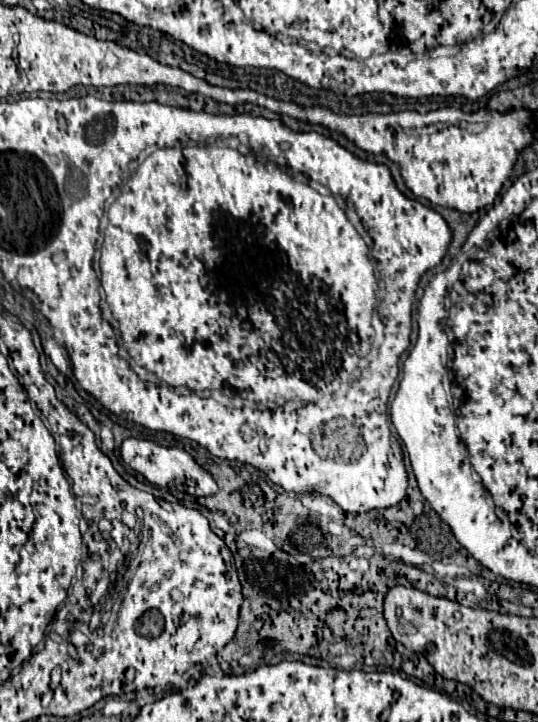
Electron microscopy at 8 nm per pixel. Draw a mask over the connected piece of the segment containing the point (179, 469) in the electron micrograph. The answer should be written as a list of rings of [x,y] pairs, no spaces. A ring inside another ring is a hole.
[[[128,438],[120,446],[120,456],[132,470],[142,474],[154,486],[168,486],[170,482],[174,482],[178,486],[178,490],[182,490],[186,494],[192,494],[192,496],[214,496],[218,492],[218,486],[216,486],[214,478],[206,472],[206,468],[202,468],[182,448],[164,448],[164,446],[158,446],[150,440]]]

